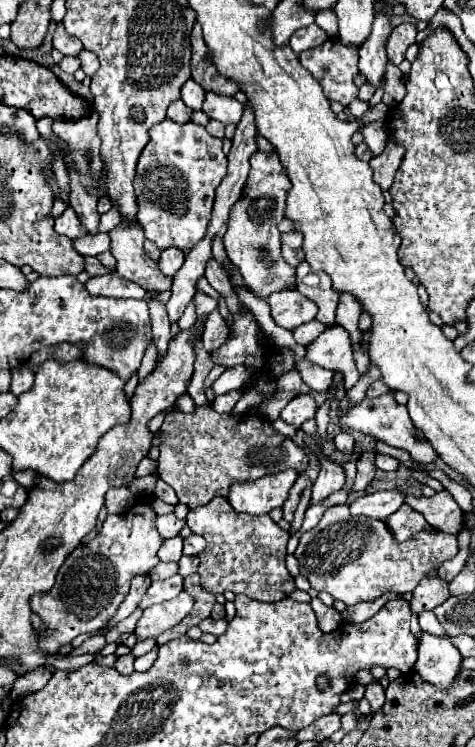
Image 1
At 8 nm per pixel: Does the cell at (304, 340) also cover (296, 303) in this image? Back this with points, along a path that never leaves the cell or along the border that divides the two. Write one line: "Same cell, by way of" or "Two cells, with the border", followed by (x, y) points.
Two cells, with the border (292, 331), (294, 331), (299, 326), (302, 326), (303, 324), (306, 324), (314, 320), (315, 318)

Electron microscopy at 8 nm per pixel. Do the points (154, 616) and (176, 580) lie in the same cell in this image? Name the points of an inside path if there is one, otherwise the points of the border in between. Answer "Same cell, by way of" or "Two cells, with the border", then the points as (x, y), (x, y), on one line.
Two cells, with the border (144, 609), (149, 608), (154, 604), (164, 603), (166, 600), (173, 600), (184, 589)

